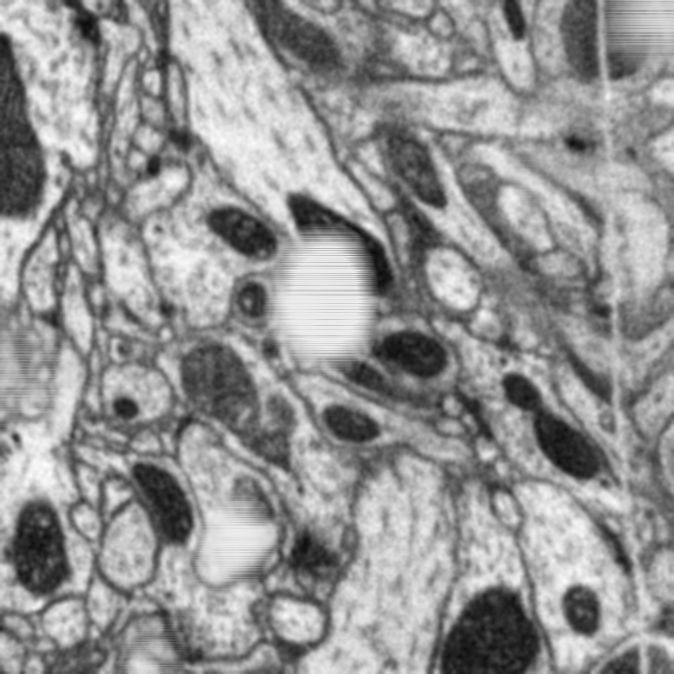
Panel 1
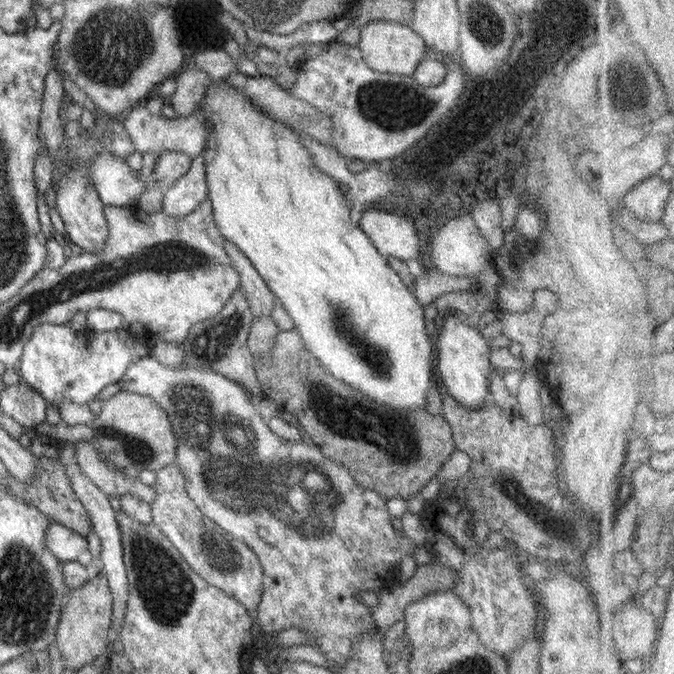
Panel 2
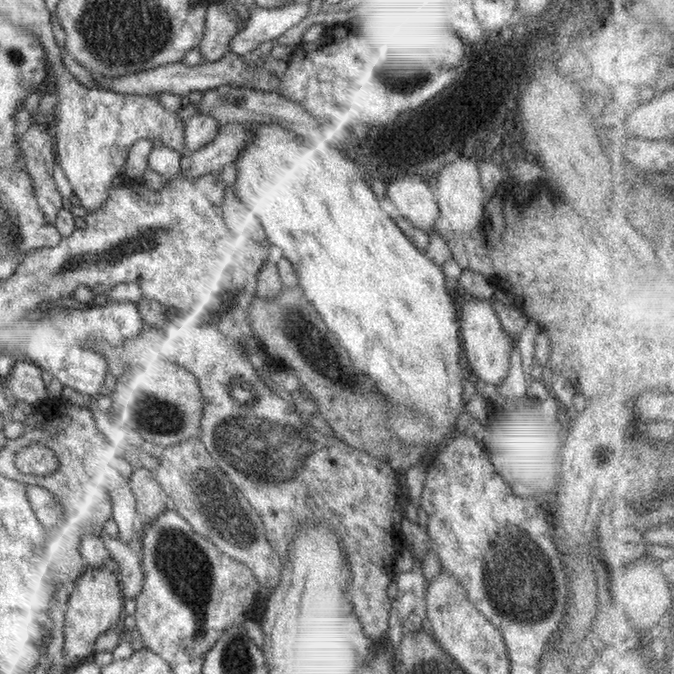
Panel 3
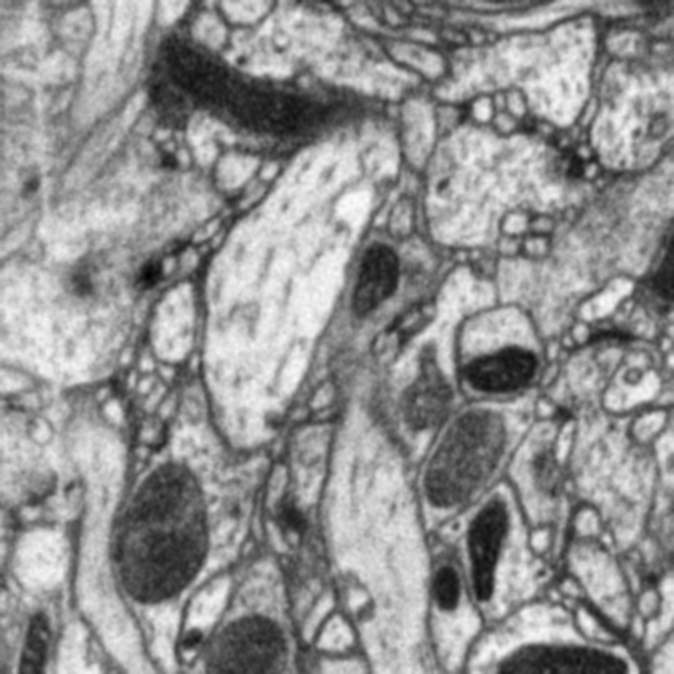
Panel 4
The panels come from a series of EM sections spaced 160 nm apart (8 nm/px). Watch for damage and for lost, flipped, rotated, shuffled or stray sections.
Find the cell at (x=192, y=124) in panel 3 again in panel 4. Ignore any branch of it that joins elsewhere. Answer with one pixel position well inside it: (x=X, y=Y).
(x=425, y=60)

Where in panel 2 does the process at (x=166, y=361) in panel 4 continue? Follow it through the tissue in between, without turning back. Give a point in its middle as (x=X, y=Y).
(x=464, y=363)

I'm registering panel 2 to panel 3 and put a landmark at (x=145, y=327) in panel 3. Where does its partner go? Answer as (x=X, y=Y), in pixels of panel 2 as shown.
(x=138, y=349)

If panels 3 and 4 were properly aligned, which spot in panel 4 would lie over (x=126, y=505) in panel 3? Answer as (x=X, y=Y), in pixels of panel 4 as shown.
(x=550, y=455)

